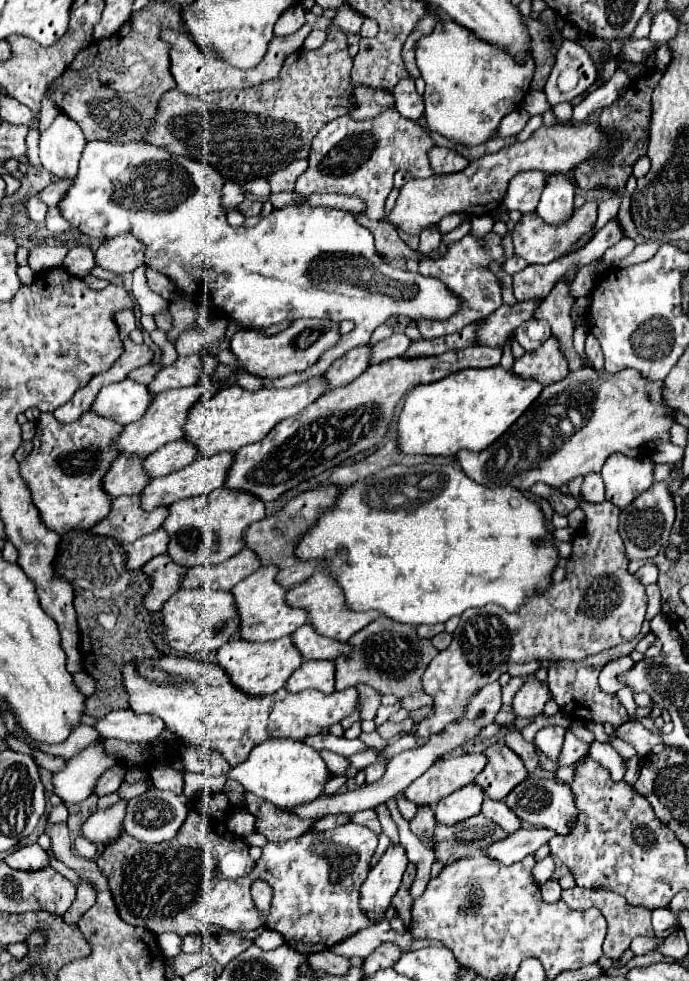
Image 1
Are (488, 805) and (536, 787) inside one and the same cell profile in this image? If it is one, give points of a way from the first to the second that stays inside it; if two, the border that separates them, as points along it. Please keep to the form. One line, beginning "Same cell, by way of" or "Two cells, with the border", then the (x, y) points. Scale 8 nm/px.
Two cells, with the border (503, 801), (522, 820), (523, 824)

